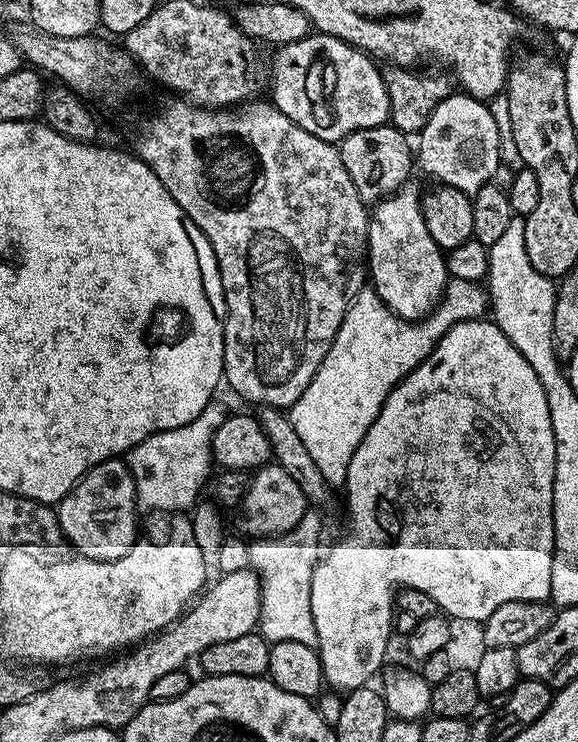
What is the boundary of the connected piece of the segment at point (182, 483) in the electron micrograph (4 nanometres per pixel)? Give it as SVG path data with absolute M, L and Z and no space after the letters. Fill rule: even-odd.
M213 402L198 414L198 418L194 418L194 422L154 434L126 453L126 463L134 478L137 509L144 511L145 508L151 514L183 513L201 499L200 491L205 491L210 480L208 471L214 468L212 436L222 426L225 417L223 406Z

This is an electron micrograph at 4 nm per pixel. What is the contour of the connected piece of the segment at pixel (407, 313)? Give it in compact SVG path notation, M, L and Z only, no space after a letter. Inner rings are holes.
M412 186L397 189L371 209L368 217L368 270L371 287L399 320L431 316L448 288L448 261L430 238L422 211L422 196Z

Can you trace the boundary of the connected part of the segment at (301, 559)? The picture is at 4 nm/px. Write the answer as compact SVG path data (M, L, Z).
M308 510L304 517L301 518L301 521L298 522L295 531L293 531L291 534L285 535L283 538L261 539L259 542L253 543L250 548L252 553L251 567L255 569L260 577L260 622L258 625L258 632L272 644L277 644L278 642L303 642L306 645L316 647L317 631L314 627L314 618L310 607L310 582L312 581L312 571L315 570L318 559L318 551L316 552L316 547L318 547L320 544L320 516L316 512L319 511Z

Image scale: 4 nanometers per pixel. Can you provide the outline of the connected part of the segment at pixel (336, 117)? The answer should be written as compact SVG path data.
M309 34L298 42L276 48L274 54L276 57L272 60L271 103L302 130L323 140L341 142L355 131L389 123L390 98L386 94L384 73L373 57L353 44L347 44L333 36Z

